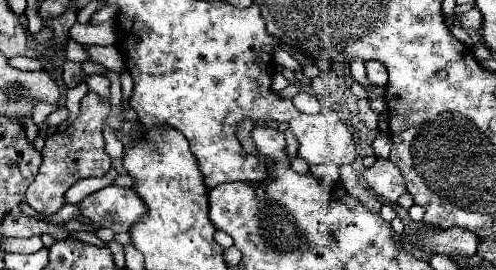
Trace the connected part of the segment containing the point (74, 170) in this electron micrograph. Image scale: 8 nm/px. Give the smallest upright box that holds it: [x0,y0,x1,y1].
[27,92,111,214]

